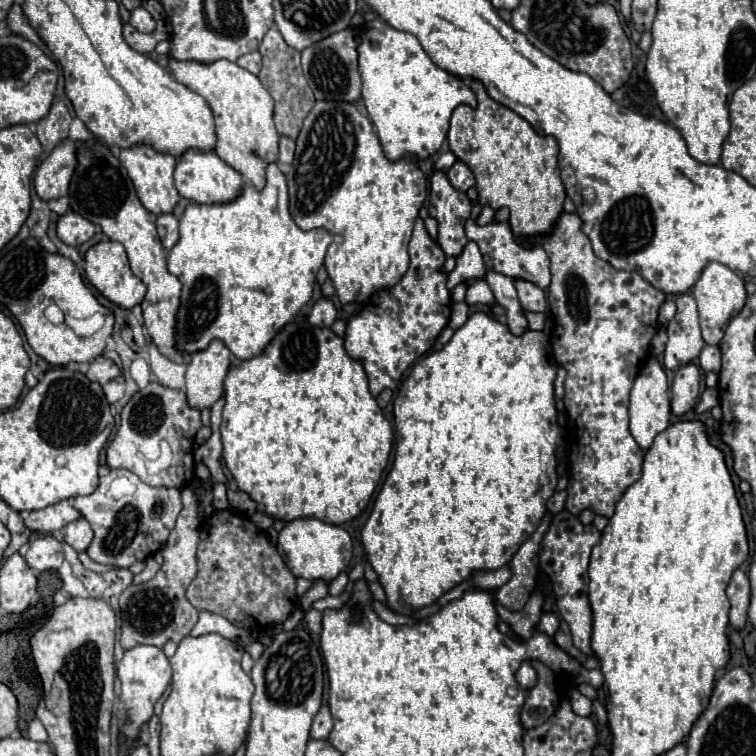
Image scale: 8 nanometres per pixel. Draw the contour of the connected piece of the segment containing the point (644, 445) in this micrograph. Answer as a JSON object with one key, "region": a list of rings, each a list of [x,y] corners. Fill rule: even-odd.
{"region":[[[651,356],[649,362],[645,364],[645,368],[635,378],[635,384],[631,390],[631,404],[629,404],[629,430],[643,452],[647,452],[647,448],[653,444],[655,436],[669,426],[669,418],[671,418],[669,382],[667,382],[667,376],[665,376],[661,364],[657,362],[657,358]]]}

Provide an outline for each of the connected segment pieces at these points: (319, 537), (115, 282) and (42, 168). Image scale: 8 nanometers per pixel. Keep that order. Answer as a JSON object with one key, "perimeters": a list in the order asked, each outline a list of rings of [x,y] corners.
{"perimeters":[[[[315,518],[287,522],[281,530],[277,548],[281,550],[279,554],[295,578],[307,578],[311,582],[323,580],[327,584],[333,582],[341,572],[349,570],[353,556],[351,536],[341,526],[331,526]]],[[[107,240],[107,242],[99,242],[91,246],[85,254],[85,274],[87,274],[89,284],[95,286],[99,294],[103,294],[107,300],[111,300],[123,310],[131,310],[133,306],[141,304],[145,298],[145,284],[131,272],[129,260],[121,242]]],[[[63,142],[55,146],[55,150],[39,164],[33,186],[35,192],[41,200],[49,202],[61,196],[67,196],[69,180],[75,170],[75,144],[73,142]]]]}

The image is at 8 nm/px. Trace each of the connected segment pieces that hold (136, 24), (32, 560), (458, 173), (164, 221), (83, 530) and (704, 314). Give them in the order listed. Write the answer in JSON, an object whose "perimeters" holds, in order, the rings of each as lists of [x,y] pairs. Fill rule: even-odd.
{"perimeters":[[[[135,8],[135,10],[131,12],[129,24],[131,24],[135,30],[139,30],[139,32],[153,32],[153,30],[155,30],[155,20],[153,20],[153,16],[151,16],[145,8]]],[[[55,536],[37,538],[29,544],[25,562],[37,572],[57,570],[63,564],[63,546]]],[[[459,160],[447,170],[447,178],[449,178],[451,186],[461,190],[461,192],[467,192],[471,186],[475,186],[473,172],[463,162],[459,162]]],[[[161,214],[157,216],[157,230],[159,238],[163,242],[163,248],[169,252],[179,242],[179,222],[173,214]]],[[[79,518],[79,520],[73,520],[67,526],[63,526],[59,530],[59,536],[69,546],[73,546],[77,552],[83,552],[93,540],[93,530],[91,530],[91,526],[89,526],[89,522],[85,518]]],[[[711,262],[703,270],[699,282],[693,286],[693,298],[697,300],[699,322],[701,322],[705,344],[719,344],[729,320],[735,318],[741,312],[743,304],[747,302],[747,292],[745,292],[743,280],[733,270],[729,270],[727,266],[719,264],[719,262]]]]}

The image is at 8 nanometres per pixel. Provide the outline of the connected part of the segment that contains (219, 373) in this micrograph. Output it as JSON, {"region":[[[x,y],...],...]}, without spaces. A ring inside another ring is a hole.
{"region":[[[219,340],[211,342],[207,350],[191,354],[185,374],[187,402],[191,404],[191,408],[211,408],[219,400],[229,366],[231,352]]]}

